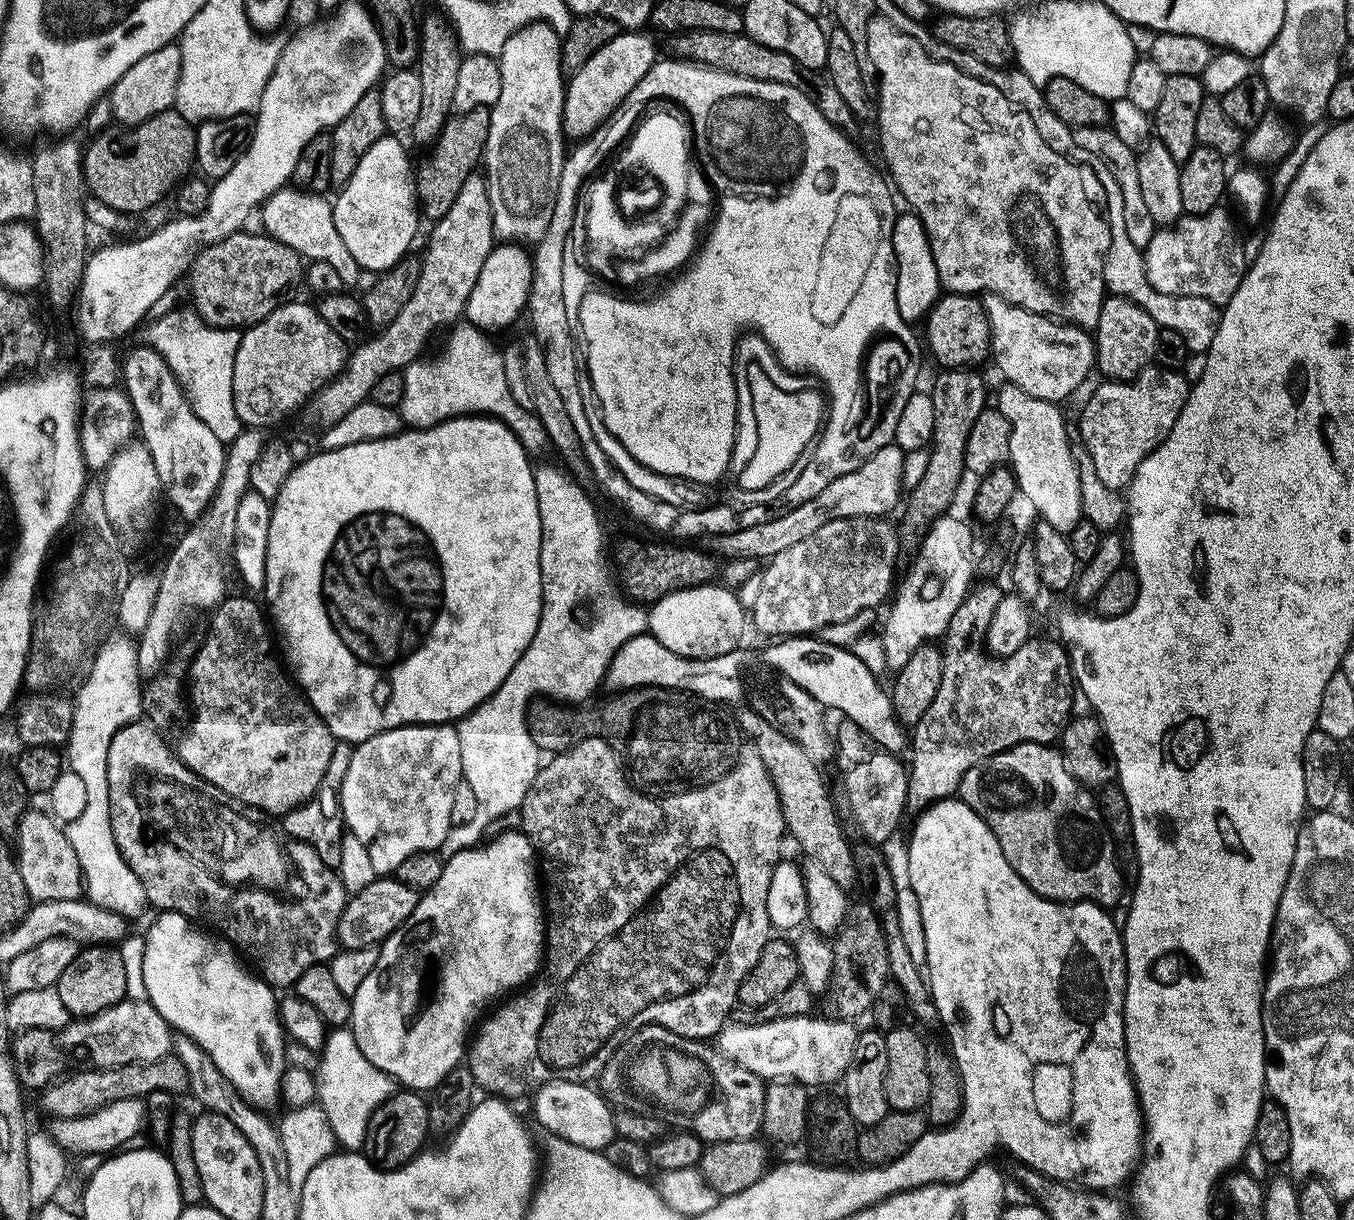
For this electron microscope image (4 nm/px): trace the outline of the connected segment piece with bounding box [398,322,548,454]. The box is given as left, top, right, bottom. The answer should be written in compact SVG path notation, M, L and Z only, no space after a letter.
M460 322L448 334L448 341L445 342L440 356L434 357L433 360L427 360L427 358L415 360L413 364L403 369L404 397L401 398L400 404L398 403L401 421L412 428L429 428L442 423L443 420L450 420L454 416L473 414L493 416L495 420L501 420L516 435L518 442L522 442L522 446L529 454L536 454L546 448L548 444L546 430L531 407L524 405L523 408L516 401L516 396L508 385L508 372L504 369L504 360L500 357L499 350L488 341L489 333L470 323Z

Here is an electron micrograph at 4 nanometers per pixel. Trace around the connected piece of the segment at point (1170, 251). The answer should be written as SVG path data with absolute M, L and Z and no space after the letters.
M1217 206L1202 216L1183 215L1175 224L1155 229L1149 244L1142 250L1146 276L1154 290L1171 296L1206 298L1206 302L1217 306L1228 304L1230 298L1234 298L1234 290L1238 290L1249 263L1244 257L1244 240L1236 233L1235 222L1222 209Z

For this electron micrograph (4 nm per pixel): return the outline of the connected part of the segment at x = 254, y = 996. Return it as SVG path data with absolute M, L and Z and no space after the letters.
M160 912L157 917L157 920L149 926L148 933L144 936L144 957L140 960L140 980L144 983L145 992L143 992L143 995L146 997L148 1003L154 1006L154 1010L158 1010L158 1014L162 1014L162 1018L169 1026L175 1029L179 1035L191 1038L194 1043L197 1043L198 1046L200 1046L202 1050L213 1059L214 1065L216 1065L222 1075L231 1082L233 1087L236 1088L237 1094L240 1095L242 1099L248 1101L254 1108L259 1110L269 1110L268 1108L274 1107L281 1099L280 1080L283 1077L286 1067L284 1063L286 1033L278 1011L277 993L274 991L272 985L260 979L255 971L249 970L247 967L244 969L243 966L236 961L238 956L235 951L227 950L228 952L224 952L225 945L221 943L215 935L201 930L195 923L193 923L193 921L189 920L187 916L183 916L177 912Z

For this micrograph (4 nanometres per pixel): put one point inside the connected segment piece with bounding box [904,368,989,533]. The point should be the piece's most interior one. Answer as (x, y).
(959, 394)

